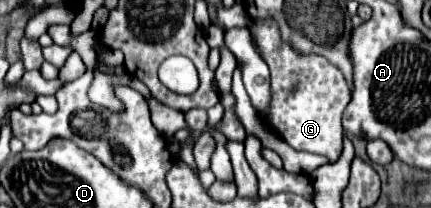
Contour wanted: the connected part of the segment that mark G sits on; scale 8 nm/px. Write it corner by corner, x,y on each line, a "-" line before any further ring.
252,21
248,23
254,33
264,61
272,73
272,101
264,113
264,121
278,133
290,147
308,153
326,155
336,161
342,155
342,113
350,103
350,89
342,73
320,55
300,55
290,45
280,41
278,25
274,21

